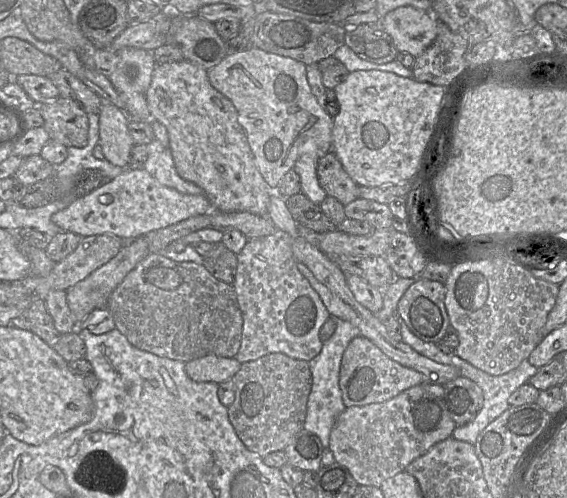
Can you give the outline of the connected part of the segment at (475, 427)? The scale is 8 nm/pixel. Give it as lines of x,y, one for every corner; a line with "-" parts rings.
400,318
399,325
400,334
403,342
408,344
416,352
437,363
456,367
459,370
461,376
473,380
481,388
484,397
482,409
473,421
469,422
464,426
457,426
452,433
452,438
459,441
464,441
474,445
479,434
492,421
498,418
503,412
505,412
510,407
508,399
511,396
511,394
523,384
529,383
529,380
538,372
539,369
533,366
528,361
528,359
525,359
517,368
506,374
499,376
490,375
482,370
475,368
470,363
461,359
459,356
455,354
455,352
454,354
446,355
438,349
435,343
425,342
421,340
408,329
404,321
402,321
402,319

